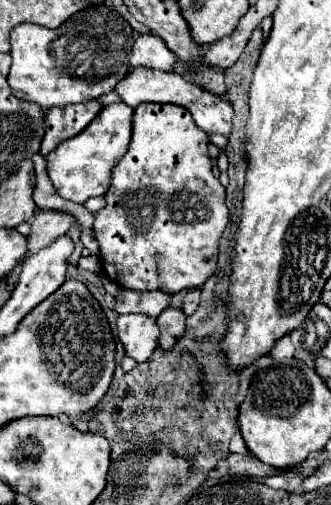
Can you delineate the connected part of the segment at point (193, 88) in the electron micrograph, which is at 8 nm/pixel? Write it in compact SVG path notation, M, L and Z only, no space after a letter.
M136 68L132 72L126 74L126 78L122 82L118 82L118 86L114 88L120 98L130 106L130 108L136 108L140 102L170 102L170 104L178 104L178 106L184 106L194 122L198 124L198 128L202 128L206 134L212 134L212 132L218 132L218 134L224 134L228 136L230 134L230 126L232 126L232 106L228 100L224 100L222 96L182 78L180 74L174 74L174 72L158 72L158 70L148 70L148 68Z

